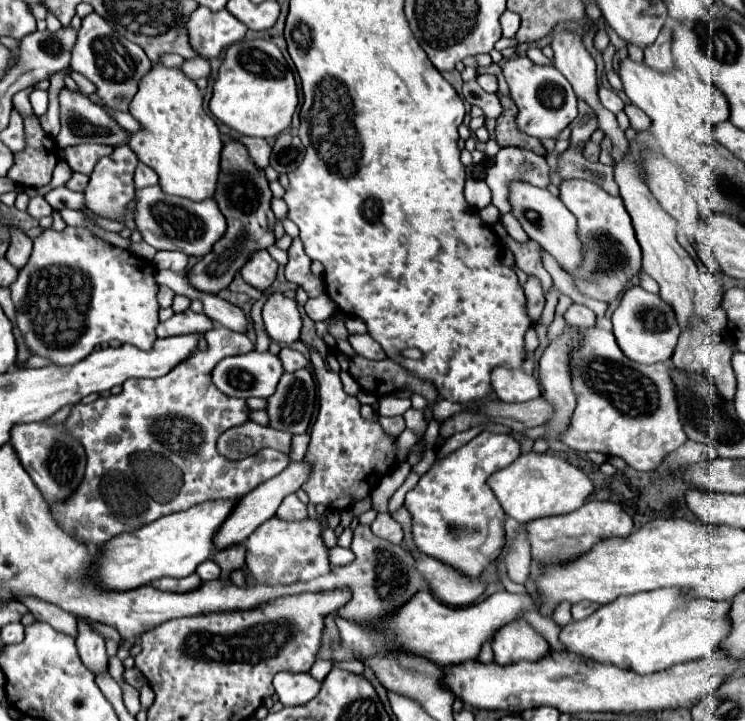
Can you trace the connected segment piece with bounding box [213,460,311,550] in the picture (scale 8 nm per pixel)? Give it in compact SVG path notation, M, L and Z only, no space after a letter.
M307 460L291 462L281 474L273 476L269 482L263 482L263 484L257 486L253 492L249 492L245 498L241 498L241 500L235 504L235 508L231 510L231 514L227 516L227 520L219 526L219 530L217 530L215 538L213 538L215 550L225 550L225 548L229 548L229 546L237 546L237 544L245 542L245 540L249 538L249 534L251 534L259 524L263 524L265 520L269 520L271 516L275 516L275 512L277 512L279 504L283 502L283 498L285 498L287 494L297 492L297 490L305 484L305 480L309 478L309 474L311 474L311 464L309 464Z

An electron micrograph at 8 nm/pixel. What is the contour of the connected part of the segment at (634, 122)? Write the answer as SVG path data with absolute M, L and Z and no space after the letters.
M627 104L627 106L625 106L625 114L629 116L631 128L635 128L637 132L649 130L649 118L645 118L643 110L639 110L635 104Z

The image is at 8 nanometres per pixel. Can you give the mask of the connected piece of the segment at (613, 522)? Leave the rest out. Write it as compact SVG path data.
M589 500L579 510L563 514L563 516L549 516L539 518L527 524L529 542L531 542L531 556L541 564L557 564L567 562L569 558L577 558L585 550L593 546L599 538L609 536L629 536L633 532L633 518L615 502L597 502Z

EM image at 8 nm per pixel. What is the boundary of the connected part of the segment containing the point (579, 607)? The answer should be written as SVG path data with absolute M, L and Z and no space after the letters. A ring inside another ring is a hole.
M579 602L579 604L575 604L575 606L571 608L571 614L573 614L575 620L583 620L583 618L587 618L589 614L593 614L597 608L599 608L599 606L593 604L593 602Z

